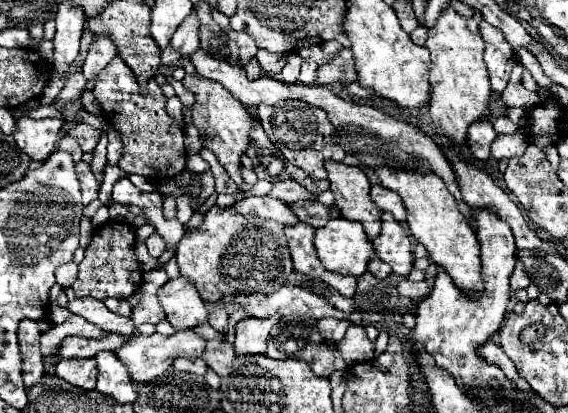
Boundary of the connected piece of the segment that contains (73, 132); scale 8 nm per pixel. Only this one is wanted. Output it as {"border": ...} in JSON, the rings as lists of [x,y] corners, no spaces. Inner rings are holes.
{"border":[[[75,123],[75,125],[69,129],[69,135],[79,141],[83,153],[91,153],[91,151],[95,149],[95,145],[99,143],[99,131],[93,129],[93,127],[87,125],[87,123]]]}

